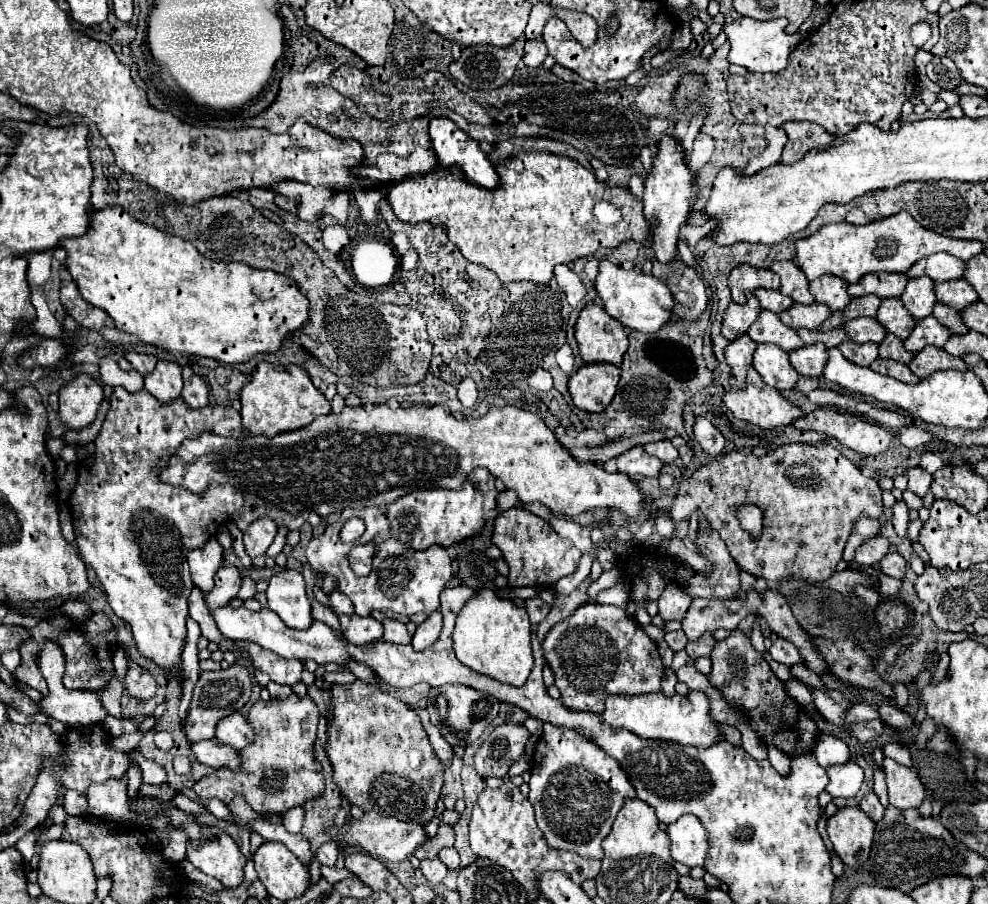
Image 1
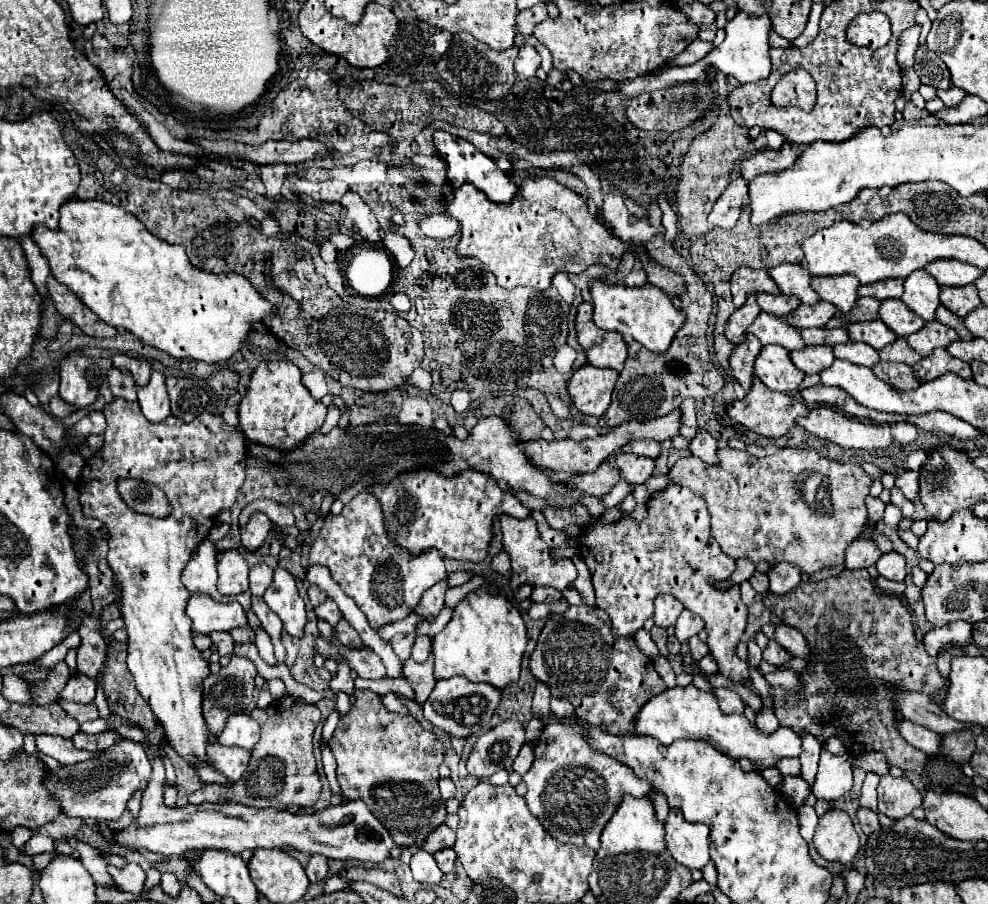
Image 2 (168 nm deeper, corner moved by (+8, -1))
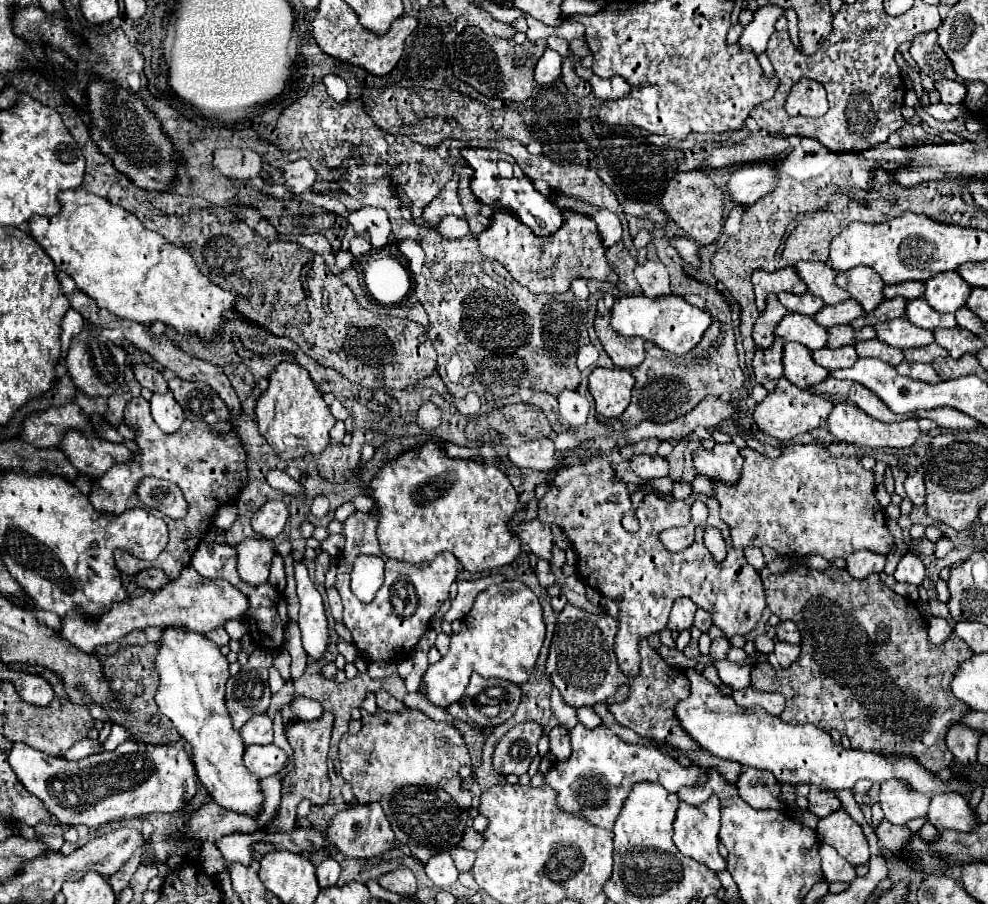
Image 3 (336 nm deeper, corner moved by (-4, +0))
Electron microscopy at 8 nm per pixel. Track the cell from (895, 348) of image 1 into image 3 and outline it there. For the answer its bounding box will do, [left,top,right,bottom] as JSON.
[902,343,948,363]

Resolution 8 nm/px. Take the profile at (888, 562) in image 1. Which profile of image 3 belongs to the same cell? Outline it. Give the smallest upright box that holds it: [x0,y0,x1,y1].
[894,553,924,585]

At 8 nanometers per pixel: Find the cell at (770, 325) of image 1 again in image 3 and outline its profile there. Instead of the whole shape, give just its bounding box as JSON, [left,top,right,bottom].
[776,313,826,351]

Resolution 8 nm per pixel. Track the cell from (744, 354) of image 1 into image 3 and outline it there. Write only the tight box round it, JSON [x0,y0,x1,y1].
[752,337,784,391]

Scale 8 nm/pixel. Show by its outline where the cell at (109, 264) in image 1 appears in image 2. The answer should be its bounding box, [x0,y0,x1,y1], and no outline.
[32,198,274,362]

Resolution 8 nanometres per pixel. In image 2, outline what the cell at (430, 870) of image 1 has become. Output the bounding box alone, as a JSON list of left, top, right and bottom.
[410,850,442,886]

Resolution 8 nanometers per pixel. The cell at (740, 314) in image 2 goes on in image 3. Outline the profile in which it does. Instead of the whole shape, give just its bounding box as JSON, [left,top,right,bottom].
[752,295,788,347]

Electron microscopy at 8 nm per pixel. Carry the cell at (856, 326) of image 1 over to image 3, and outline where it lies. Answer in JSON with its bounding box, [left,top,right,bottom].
[876,317,934,349]

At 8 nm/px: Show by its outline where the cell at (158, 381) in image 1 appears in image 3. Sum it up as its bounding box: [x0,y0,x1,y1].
[150,391,184,433]

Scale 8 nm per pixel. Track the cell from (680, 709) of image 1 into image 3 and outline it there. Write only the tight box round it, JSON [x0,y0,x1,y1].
[676,669,970,795]

